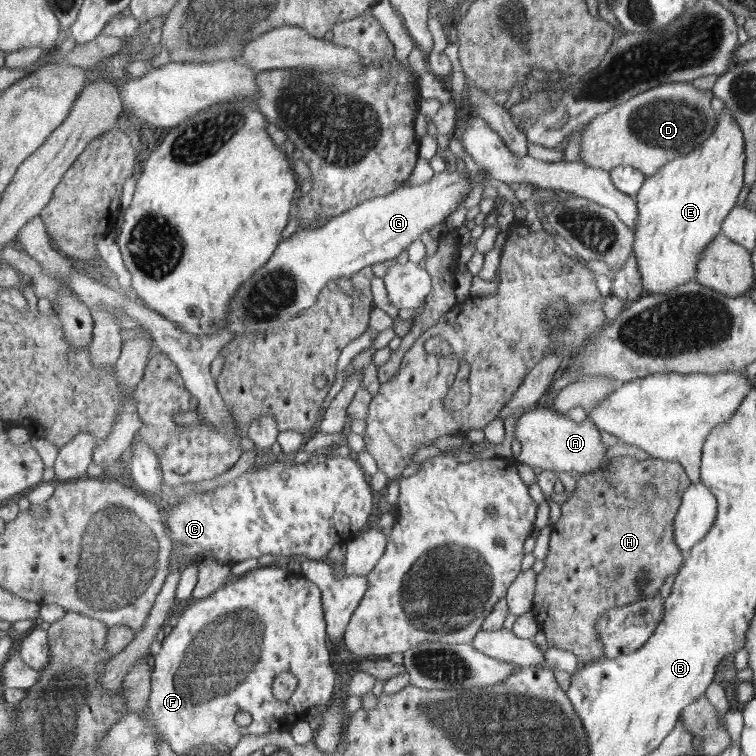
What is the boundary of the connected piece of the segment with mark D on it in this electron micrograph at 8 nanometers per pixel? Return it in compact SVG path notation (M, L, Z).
M690 82L661 84L647 92L641 92L632 100L601 114L581 134L581 160L592 168L612 172L615 168L629 166L643 172L647 178L661 171L669 162L695 151L716 131L718 115L711 110L712 92L693 87Z

